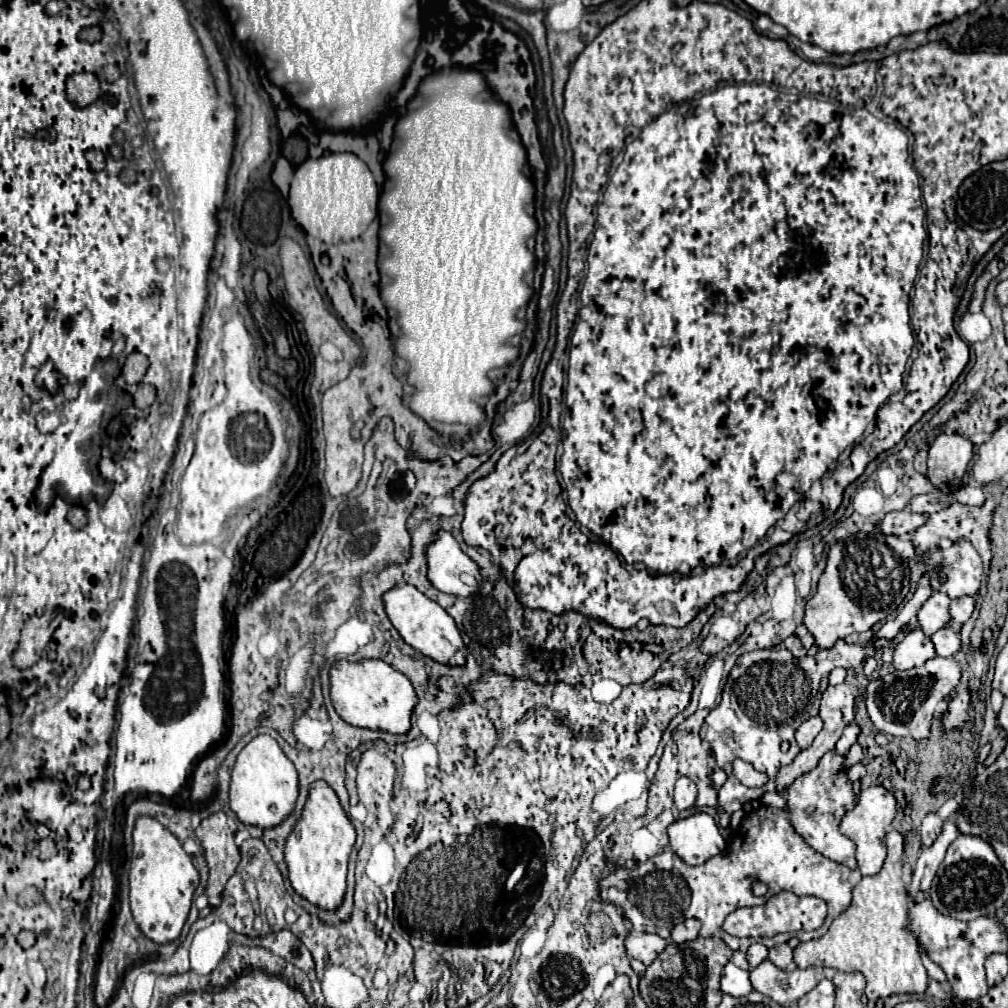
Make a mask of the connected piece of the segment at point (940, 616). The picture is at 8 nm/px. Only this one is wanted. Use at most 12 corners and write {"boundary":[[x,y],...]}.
{"boundary":[[933,592],[917,610],[929,636],[949,622],[949,596]]}

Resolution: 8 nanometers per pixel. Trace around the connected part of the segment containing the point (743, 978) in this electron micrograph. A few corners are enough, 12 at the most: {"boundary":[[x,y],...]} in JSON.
{"boundary":[[727,962],[721,972],[721,992],[739,998],[753,988],[749,972]]}

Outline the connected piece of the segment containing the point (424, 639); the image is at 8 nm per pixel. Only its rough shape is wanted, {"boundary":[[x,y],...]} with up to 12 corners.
{"boundary":[[411,584],[393,586],[383,606],[415,650],[465,664],[453,618]]}

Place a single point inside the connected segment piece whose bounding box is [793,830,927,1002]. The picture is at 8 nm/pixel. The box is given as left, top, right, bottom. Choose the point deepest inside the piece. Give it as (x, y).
(872, 936)

